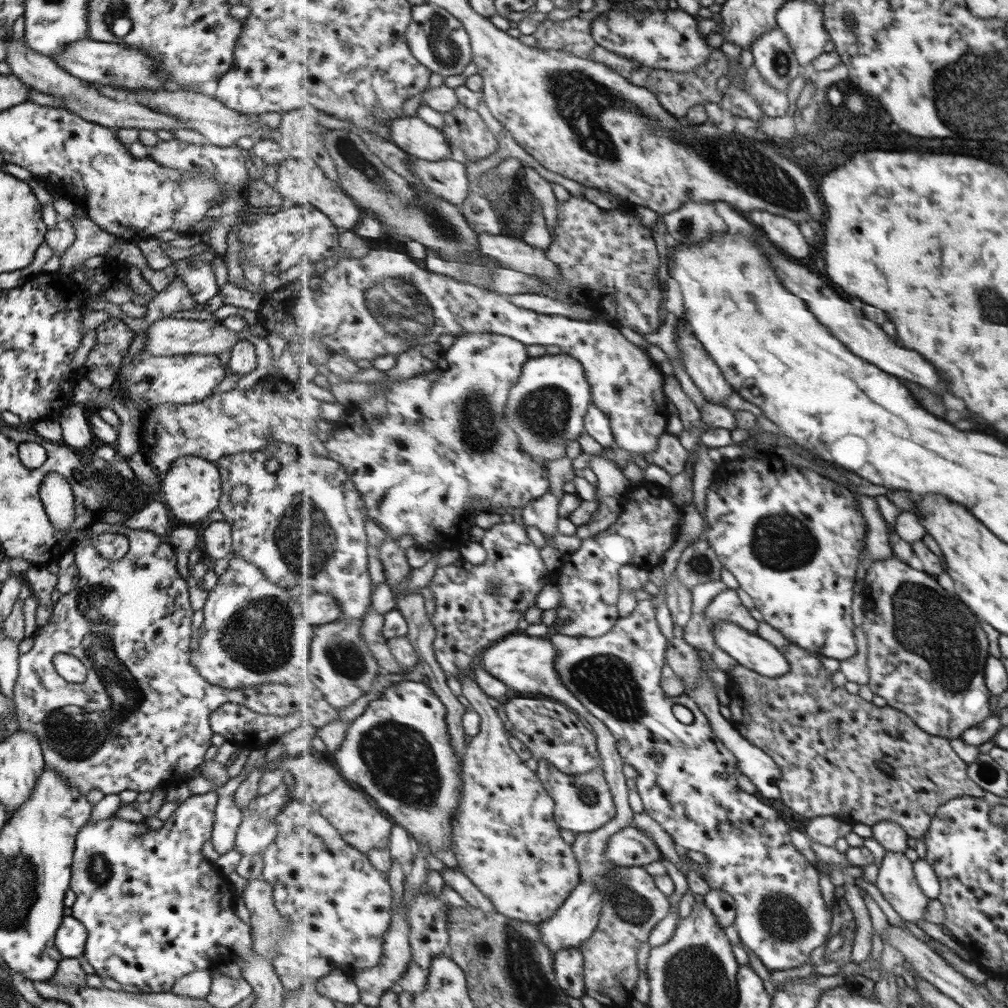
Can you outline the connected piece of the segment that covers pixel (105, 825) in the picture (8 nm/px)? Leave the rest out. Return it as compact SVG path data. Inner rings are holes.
M209 791L200 795L191 795L183 802L177 805L173 814L163 821L161 828L157 830L150 829L142 820L139 823L118 819L111 815L107 819L86 822L75 835L74 851L72 852L72 863L70 864L69 890L75 893L75 901L71 908L71 917L78 920L86 930L86 941L82 956L92 966L94 974L103 978L109 977L119 982L119 984L132 984L141 988L144 993L169 993L171 984L175 978L185 976L189 972L205 970L217 964L221 964L228 959L235 960L244 958L252 950L251 930L248 924L241 922L235 916L234 900L236 895L232 892L231 884L216 867L214 863L207 861L201 853L201 845L205 840L210 840L210 832L214 821L214 806L216 805L216 794Z

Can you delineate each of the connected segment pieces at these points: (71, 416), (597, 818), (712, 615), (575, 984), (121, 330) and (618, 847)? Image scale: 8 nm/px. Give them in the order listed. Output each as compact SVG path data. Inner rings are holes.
M69 402L69 412L61 414L58 424L61 428L63 442L69 447L81 448L93 440L88 419L81 408Z
M541 759L537 775L556 801L556 821L561 829L572 830L576 834L597 832L617 816L616 799L603 770L595 769L585 775L569 775L548 760Z
M729 588L718 594L704 608L704 615L712 626L735 623L751 633L759 630L759 622L751 616L747 606L743 606L736 589Z
M582 947L564 948L555 954L554 967L561 988L573 998L586 994L585 967Z
M108 317L95 331L95 345L87 353L82 366L86 370L85 379L101 389L114 383L123 354L133 342L133 331L113 317Z
M629 826L614 834L607 856L621 867L644 867L663 858L652 837L637 826Z

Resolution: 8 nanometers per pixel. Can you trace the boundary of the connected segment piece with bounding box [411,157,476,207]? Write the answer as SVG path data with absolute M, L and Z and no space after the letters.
M417 157L412 158L411 170L433 195L461 207L463 201L476 192L469 187L467 164L451 159L431 162Z

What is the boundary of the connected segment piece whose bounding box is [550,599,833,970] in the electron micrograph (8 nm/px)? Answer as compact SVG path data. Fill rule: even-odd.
M651 599L641 600L636 606L631 616L619 618L616 626L611 629L611 632L599 638L577 638L573 636L563 636L561 634L550 634L553 645L557 646L560 650L560 655L557 656L557 673L561 674L561 681L569 688L569 691L581 701L581 703L603 724L608 725L612 729L612 733L618 740L621 756L624 757L624 764L630 765L635 768L638 773L637 778L634 780L638 788L638 794L642 799L644 810L649 813L657 822L662 824L662 827L671 834L677 845L683 846L686 849L692 849L702 852L708 860L708 865L699 865L702 872L702 878L710 885L711 889L721 889L728 892L736 900L737 904L737 917L734 922L735 928L741 938L743 944L751 949L756 956L763 962L764 966L772 970L787 970L787 968L799 968L803 964L809 962L811 952L819 946L823 946L831 934L831 922L833 922L832 910L829 911L825 898L821 894L821 886L819 886L819 870L809 862L791 842L791 827L787 822L781 819L777 814L775 808L771 808L758 797L757 793L744 792L739 788L739 775L740 769L737 768L737 756L732 750L729 750L722 738L716 735L713 730L713 725L700 710L693 697L687 697L685 694L682 697L667 697L665 690L662 688L662 672L663 668L667 665L666 653L668 652L668 638L665 634L661 633L661 624L656 617L656 609L653 607ZM682 705L689 709L694 720L692 723L683 724L675 718L673 714L673 706Z

